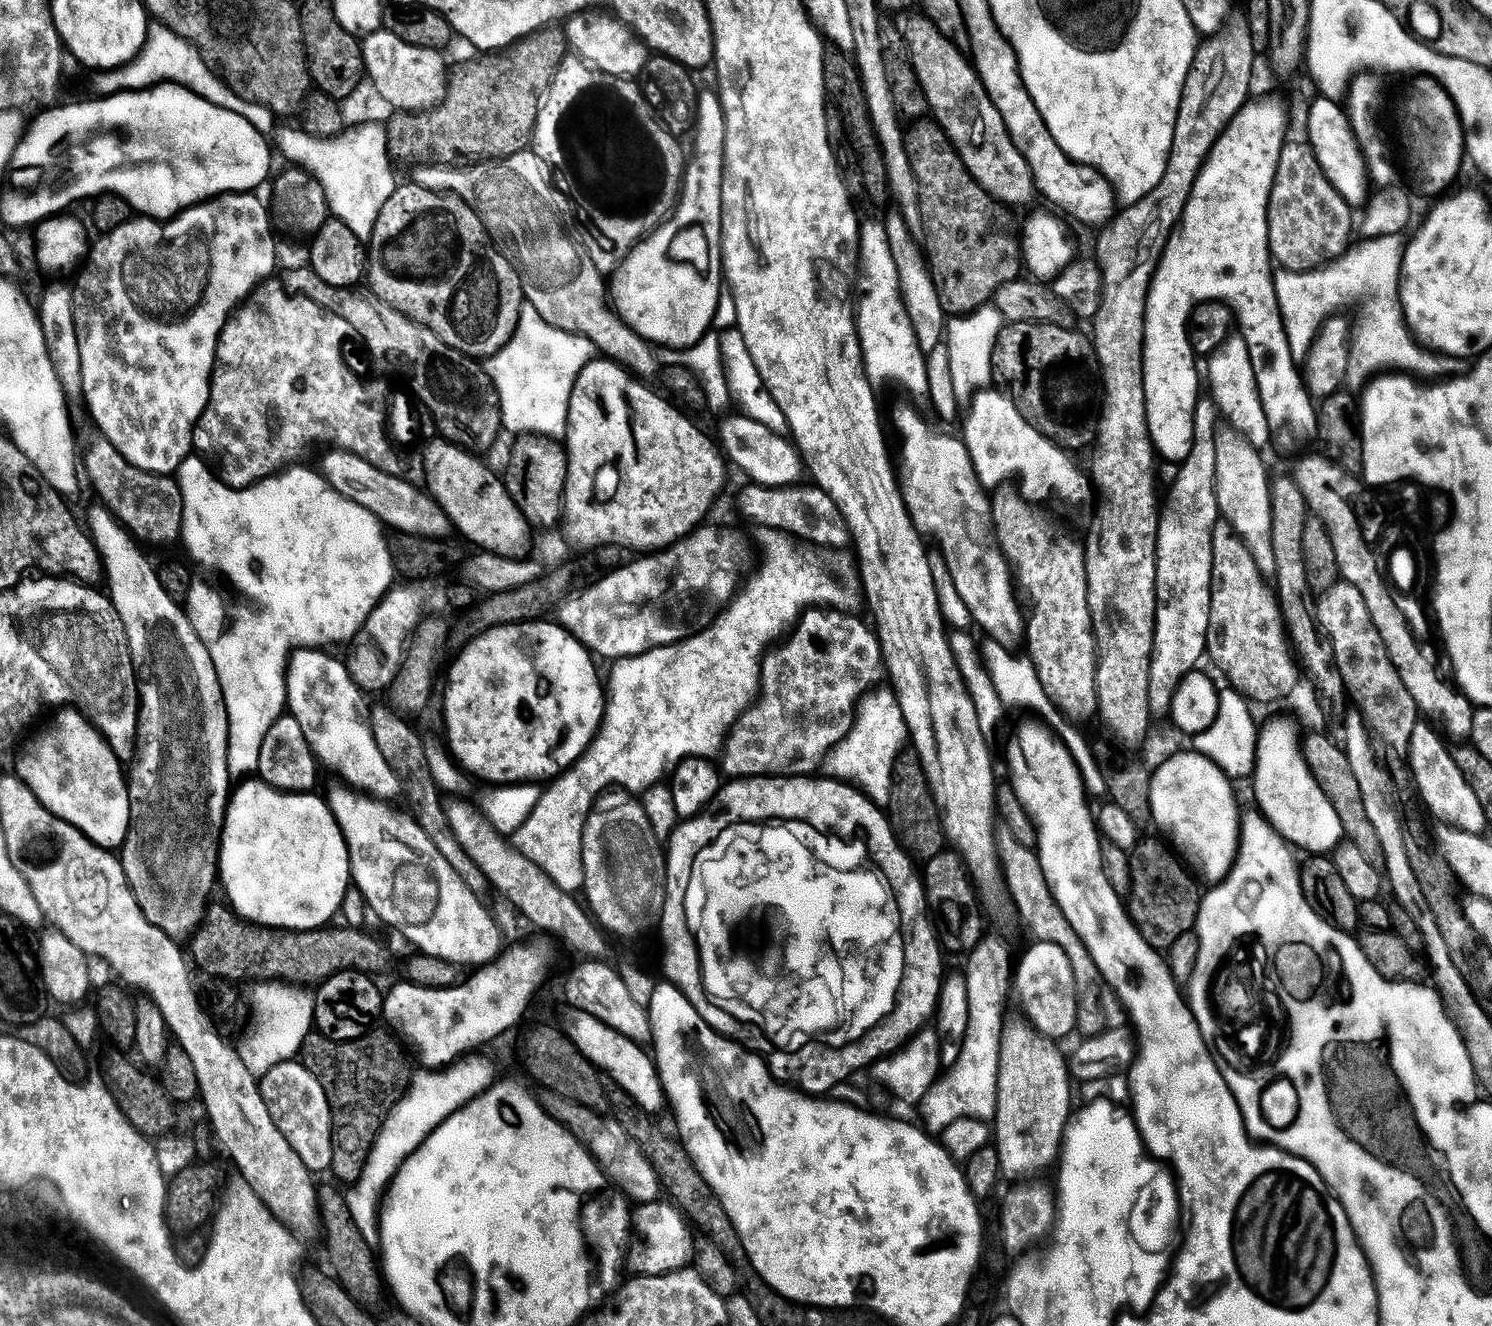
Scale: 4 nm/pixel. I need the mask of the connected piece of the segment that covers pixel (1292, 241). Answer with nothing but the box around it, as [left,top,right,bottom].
[1268,143,1354,274]

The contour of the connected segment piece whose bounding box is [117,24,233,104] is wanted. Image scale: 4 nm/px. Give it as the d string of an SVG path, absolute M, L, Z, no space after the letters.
M156 24L148 33L148 40L140 40L142 51L137 58L117 73L119 80L127 89L142 90L155 87L163 82L179 84L198 94L202 99L214 103L215 100L228 100L233 94L227 84L209 67L201 54L187 40L182 39L163 25Z

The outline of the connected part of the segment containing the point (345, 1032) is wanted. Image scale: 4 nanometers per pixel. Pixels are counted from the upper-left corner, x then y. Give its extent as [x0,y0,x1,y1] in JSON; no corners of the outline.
[314,971,385,1041]

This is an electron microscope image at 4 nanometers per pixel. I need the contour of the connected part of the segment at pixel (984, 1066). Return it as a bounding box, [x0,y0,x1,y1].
[918,1037,1000,1134]

